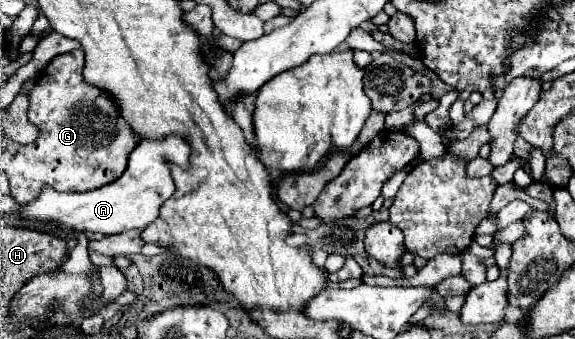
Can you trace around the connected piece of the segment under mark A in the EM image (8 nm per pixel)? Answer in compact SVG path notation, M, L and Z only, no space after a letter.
M168 136L164 140L142 140L128 156L128 166L124 174L110 182L108 186L84 192L84 194L64 194L50 186L44 186L40 196L18 208L18 216L30 224L38 226L58 226L76 232L100 232L100 234L120 234L128 230L142 230L156 220L158 208L174 192L174 180L170 176L168 162L188 168L190 146L180 136Z

